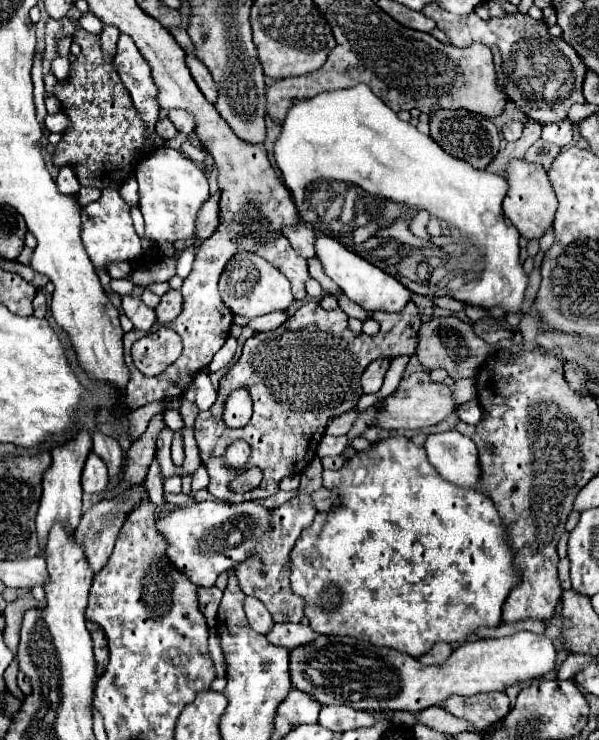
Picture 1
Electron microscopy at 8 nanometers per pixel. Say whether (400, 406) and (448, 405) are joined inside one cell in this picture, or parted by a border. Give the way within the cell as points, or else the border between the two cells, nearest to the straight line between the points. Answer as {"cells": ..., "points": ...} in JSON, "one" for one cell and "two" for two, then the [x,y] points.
{"cells":"one","points":[[424,406]]}

